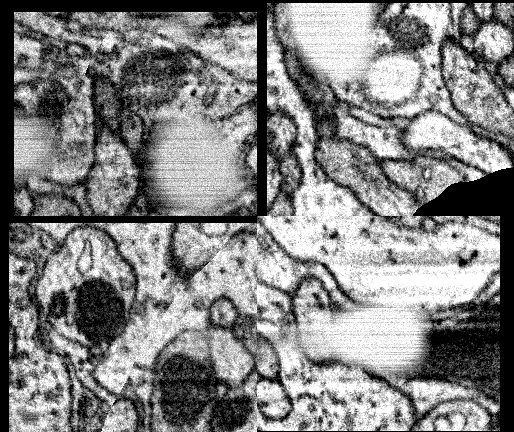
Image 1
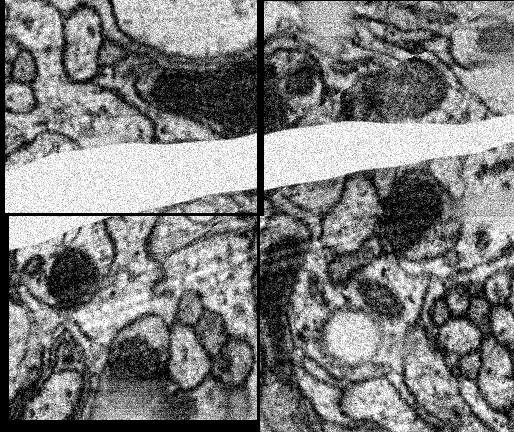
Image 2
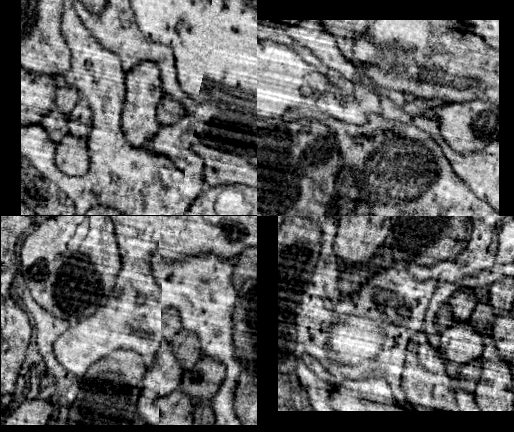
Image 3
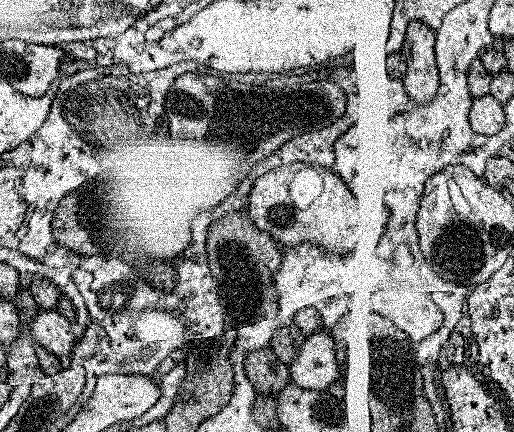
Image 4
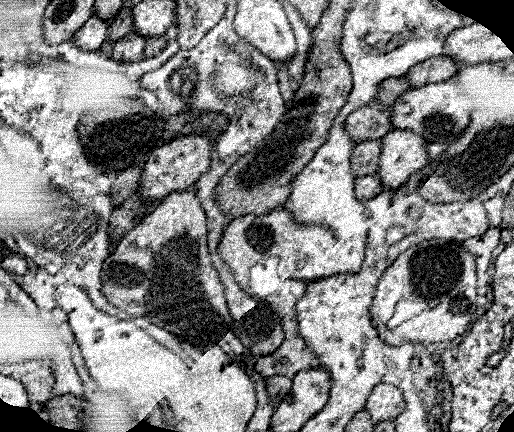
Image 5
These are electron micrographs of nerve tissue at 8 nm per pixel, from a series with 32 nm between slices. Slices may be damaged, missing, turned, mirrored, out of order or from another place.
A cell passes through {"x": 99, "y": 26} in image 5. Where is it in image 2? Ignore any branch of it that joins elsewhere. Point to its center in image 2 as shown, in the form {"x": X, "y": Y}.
{"x": 498, "y": 287}

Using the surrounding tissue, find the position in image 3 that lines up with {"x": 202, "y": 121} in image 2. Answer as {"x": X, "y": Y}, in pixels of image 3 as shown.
{"x": 254, "y": 162}

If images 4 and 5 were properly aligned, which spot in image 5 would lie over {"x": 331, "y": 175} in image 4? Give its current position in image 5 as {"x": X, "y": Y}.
{"x": 306, "y": 275}

